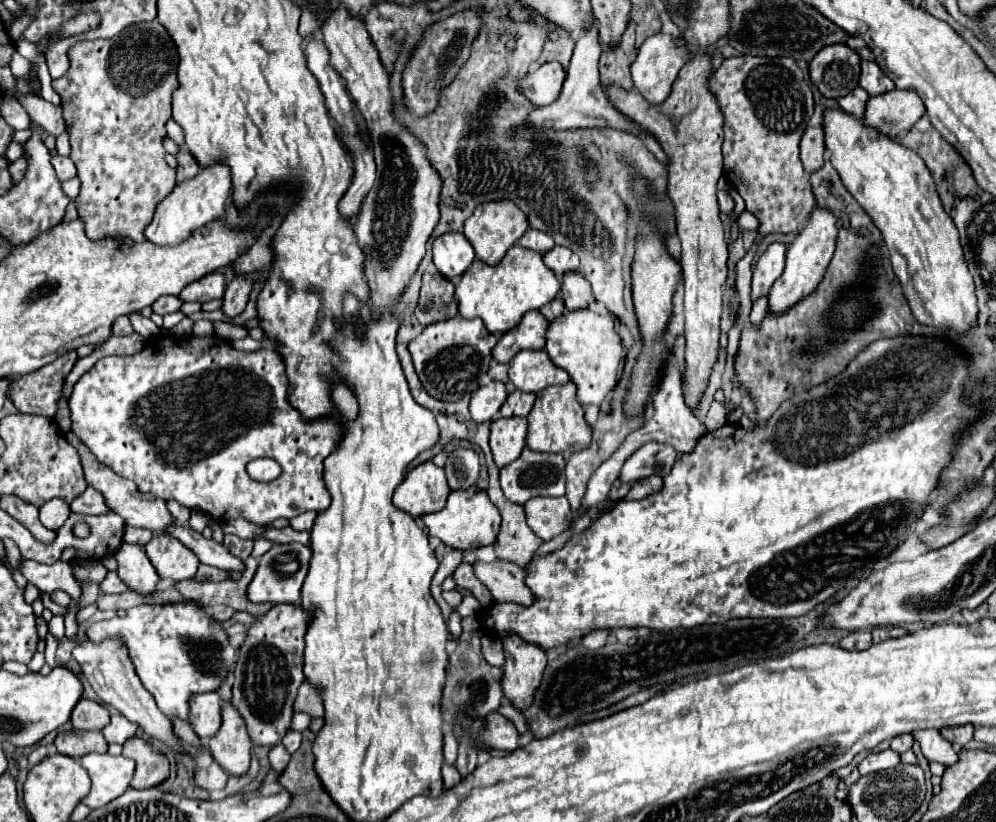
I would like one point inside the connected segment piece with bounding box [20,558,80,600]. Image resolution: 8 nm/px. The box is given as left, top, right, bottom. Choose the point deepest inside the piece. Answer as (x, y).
(58, 576)

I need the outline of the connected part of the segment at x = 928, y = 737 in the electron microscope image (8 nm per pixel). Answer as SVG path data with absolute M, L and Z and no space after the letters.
M930 728L930 730L916 730L912 734L916 738L916 742L920 744L922 748L922 754L928 758L928 760L936 760L944 766L950 766L954 762L958 762L958 754L954 750L954 746L942 738L940 730L936 728Z

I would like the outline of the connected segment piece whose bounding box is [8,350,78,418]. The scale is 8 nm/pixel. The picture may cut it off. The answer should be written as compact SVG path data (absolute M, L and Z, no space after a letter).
M70 350L42 368L42 372L14 378L8 386L8 398L12 400L16 410L22 414L40 414L46 418L54 418L64 378L70 374L76 360L76 350Z

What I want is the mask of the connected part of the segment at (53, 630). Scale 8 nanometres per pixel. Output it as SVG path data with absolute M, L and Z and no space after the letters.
M54 615L47 623L49 632L57 639L61 639L65 635L64 617Z

